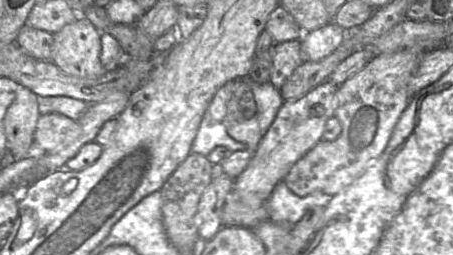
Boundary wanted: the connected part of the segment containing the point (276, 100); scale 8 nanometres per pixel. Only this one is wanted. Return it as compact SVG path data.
M249 79L257 106L257 120L262 136L265 135L284 104L280 91L271 83L258 84Z

